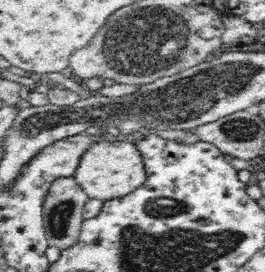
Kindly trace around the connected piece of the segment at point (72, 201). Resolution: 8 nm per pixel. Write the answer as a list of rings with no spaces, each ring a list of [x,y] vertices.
[[[73,175],[59,176],[52,181],[43,201],[43,226],[49,246],[60,248],[63,252],[75,246],[85,222],[85,207],[90,200],[89,194]]]

